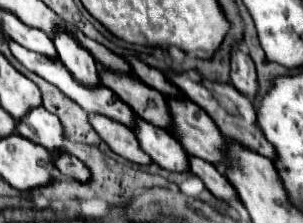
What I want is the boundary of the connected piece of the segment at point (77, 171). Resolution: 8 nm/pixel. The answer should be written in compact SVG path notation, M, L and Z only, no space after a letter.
M60 152L54 164L62 174L66 174L78 182L90 182L90 170L76 156L72 156L68 152Z

